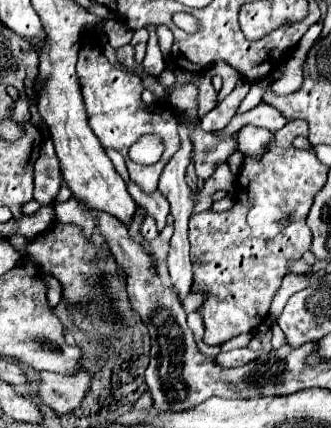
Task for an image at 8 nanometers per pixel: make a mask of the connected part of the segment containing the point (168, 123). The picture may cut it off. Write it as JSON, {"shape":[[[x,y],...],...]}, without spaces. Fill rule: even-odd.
{"shape":[[[81,36],[81,50],[79,50],[79,60],[77,60],[77,76],[79,76],[79,84],[81,84],[81,94],[83,94],[83,102],[85,102],[85,112],[87,112],[87,122],[89,128],[93,130],[93,134],[99,138],[101,146],[105,150],[113,148],[117,150],[125,162],[127,162],[127,170],[131,180],[145,192],[151,194],[157,190],[157,180],[161,170],[165,168],[165,164],[171,160],[171,156],[179,150],[181,146],[181,138],[179,138],[179,122],[177,116],[173,114],[173,110],[169,106],[147,106],[141,100],[141,92],[143,92],[143,80],[137,74],[125,72],[125,70],[117,70],[113,68],[107,58],[103,56],[101,48],[97,46],[97,42],[93,42],[89,36]],[[145,134],[155,134],[165,142],[165,152],[161,156],[161,160],[157,164],[145,166],[145,164],[135,164],[127,152],[129,148]]]}

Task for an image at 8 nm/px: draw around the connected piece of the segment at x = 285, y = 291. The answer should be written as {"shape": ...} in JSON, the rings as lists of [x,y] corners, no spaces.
{"shape":[[[288,274],[281,283],[280,288],[276,292],[269,309],[270,315],[279,316],[283,311],[287,300],[296,292],[299,292],[310,285],[310,280],[301,275]]]}

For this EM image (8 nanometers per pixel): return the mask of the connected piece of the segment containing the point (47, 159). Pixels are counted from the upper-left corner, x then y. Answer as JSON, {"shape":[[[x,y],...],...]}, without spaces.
{"shape":[[[47,138],[43,142],[43,146],[41,146],[39,160],[35,162],[33,178],[35,178],[35,194],[33,194],[33,198],[41,206],[51,206],[55,202],[59,190],[61,190],[61,172],[59,172],[59,162],[55,158],[51,138]]]}

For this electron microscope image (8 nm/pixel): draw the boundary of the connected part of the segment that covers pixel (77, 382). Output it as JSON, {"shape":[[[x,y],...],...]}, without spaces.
{"shape":[[[39,372],[37,396],[43,404],[51,406],[55,412],[71,412],[83,400],[89,386],[89,374],[55,374]]]}

